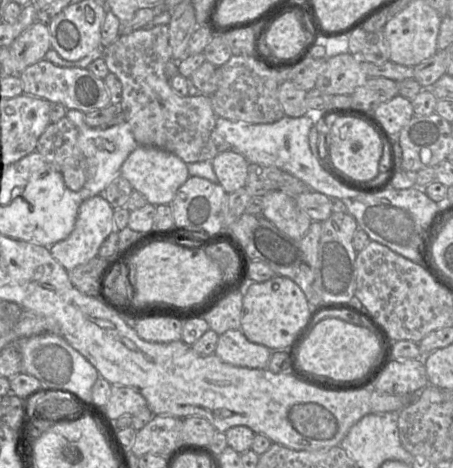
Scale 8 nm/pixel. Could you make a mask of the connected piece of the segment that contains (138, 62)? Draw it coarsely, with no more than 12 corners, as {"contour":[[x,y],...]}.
{"contour":[[167,25],[101,57],[139,145],[186,164],[232,150],[210,96],[178,96]]}

